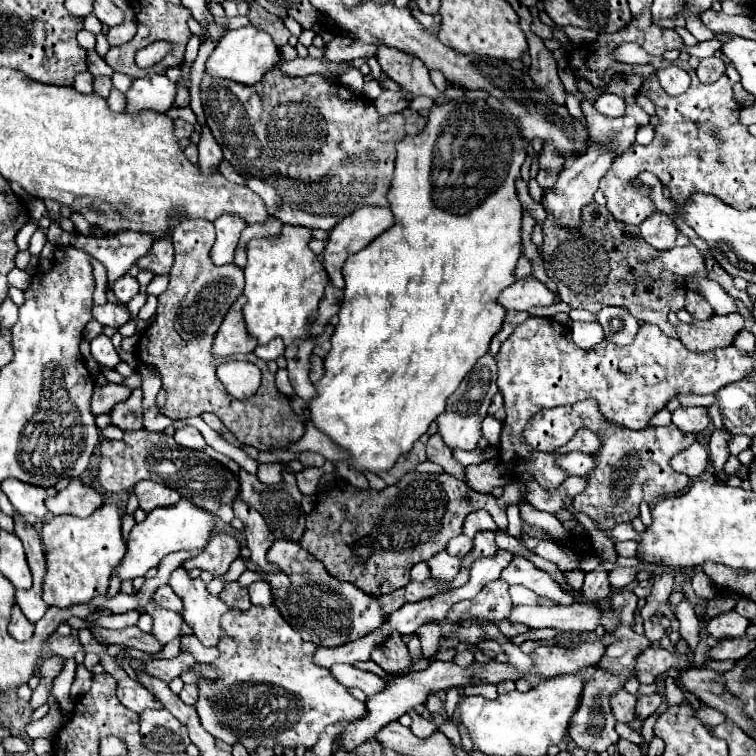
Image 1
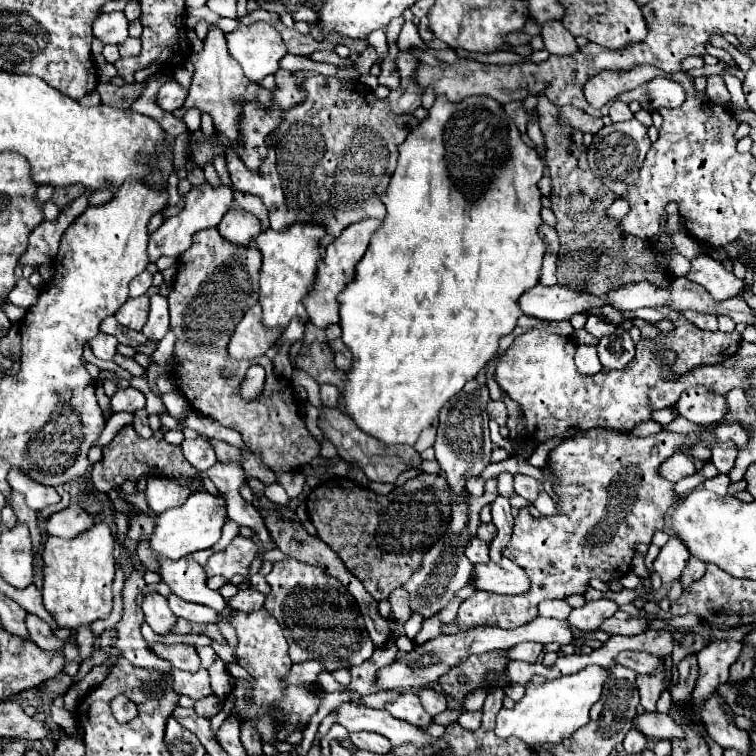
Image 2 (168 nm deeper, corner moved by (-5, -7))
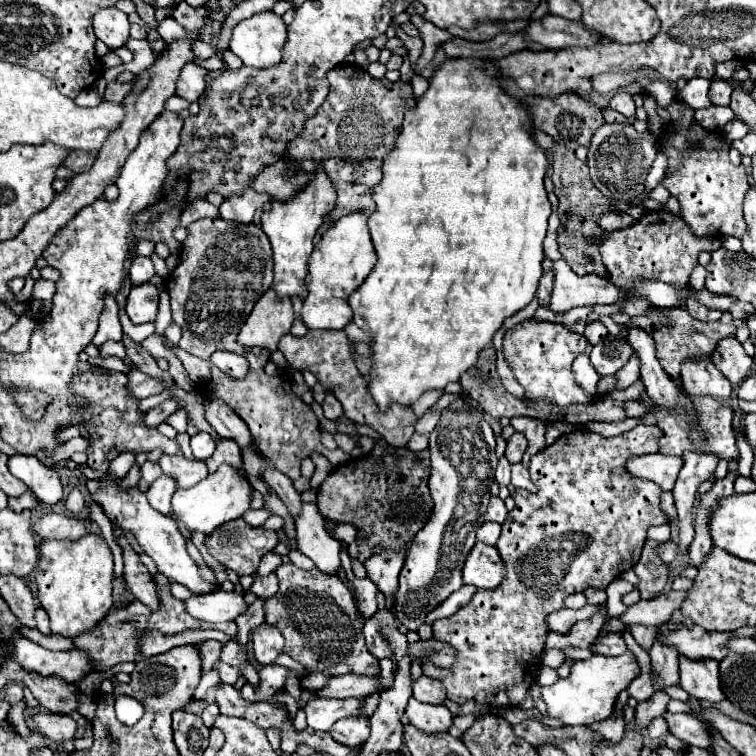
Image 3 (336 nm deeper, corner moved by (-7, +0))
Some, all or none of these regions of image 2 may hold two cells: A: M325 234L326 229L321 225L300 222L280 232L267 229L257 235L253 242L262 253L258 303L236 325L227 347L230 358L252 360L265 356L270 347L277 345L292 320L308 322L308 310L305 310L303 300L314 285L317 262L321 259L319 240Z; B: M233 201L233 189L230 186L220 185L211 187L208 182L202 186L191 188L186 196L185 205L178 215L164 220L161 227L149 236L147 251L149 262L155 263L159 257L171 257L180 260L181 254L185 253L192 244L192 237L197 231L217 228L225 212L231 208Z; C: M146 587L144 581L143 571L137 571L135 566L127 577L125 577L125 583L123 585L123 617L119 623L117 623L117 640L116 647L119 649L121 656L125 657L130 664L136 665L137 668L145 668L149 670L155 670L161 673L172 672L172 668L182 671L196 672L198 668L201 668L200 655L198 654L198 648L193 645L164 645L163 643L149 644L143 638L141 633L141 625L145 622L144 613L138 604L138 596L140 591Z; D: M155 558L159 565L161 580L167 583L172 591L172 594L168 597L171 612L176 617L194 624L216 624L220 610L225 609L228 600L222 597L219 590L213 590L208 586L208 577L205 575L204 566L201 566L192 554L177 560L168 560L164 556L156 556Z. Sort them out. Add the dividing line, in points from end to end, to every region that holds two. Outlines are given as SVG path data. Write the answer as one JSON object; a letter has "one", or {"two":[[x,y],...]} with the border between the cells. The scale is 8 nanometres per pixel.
{"A":{"two":[[258,301],[261,308],[261,322],[266,327],[279,327],[282,330]]},"B":"one","C":{"two":[[150,645],[151,649],[157,655],[167,659],[172,667]]},"D":{"two":[[172,594],[174,593],[182,600],[197,602],[219,610]]}}

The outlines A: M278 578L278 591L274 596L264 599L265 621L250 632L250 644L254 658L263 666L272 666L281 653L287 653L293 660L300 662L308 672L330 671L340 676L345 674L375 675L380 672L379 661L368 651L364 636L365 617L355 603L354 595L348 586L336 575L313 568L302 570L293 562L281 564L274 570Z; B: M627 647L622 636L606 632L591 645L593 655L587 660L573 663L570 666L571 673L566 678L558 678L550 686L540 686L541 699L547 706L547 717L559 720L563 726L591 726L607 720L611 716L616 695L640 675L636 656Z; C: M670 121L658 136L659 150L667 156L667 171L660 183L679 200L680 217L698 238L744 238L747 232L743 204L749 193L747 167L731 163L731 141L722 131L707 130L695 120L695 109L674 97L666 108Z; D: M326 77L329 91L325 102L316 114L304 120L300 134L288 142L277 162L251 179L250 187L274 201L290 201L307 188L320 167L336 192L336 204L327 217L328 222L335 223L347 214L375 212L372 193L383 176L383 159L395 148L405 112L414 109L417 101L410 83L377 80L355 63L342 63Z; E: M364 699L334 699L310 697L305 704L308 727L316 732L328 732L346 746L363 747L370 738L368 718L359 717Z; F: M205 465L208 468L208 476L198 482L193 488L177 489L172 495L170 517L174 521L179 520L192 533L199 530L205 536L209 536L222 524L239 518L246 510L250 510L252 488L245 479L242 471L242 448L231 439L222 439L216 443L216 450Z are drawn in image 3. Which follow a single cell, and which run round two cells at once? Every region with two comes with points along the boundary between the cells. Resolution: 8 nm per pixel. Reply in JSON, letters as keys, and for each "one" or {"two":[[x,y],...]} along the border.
{"A":{"two":[[265,621],[275,625],[284,637],[283,652]]},"B":{"two":[[628,651],[615,656],[602,655],[600,653],[593,654]]},"C":"one","D":"one","E":{"two":[[357,716],[342,716],[328,731]]},"F":{"two":[[241,471],[232,465],[220,464],[213,472],[209,473]]}}

